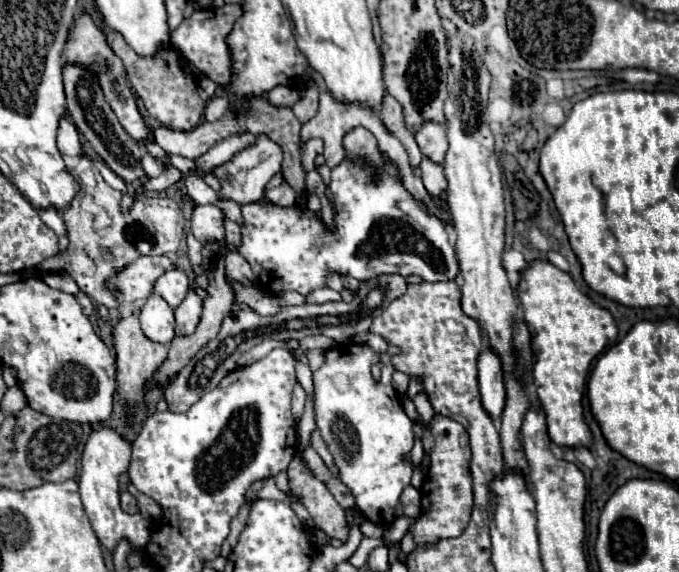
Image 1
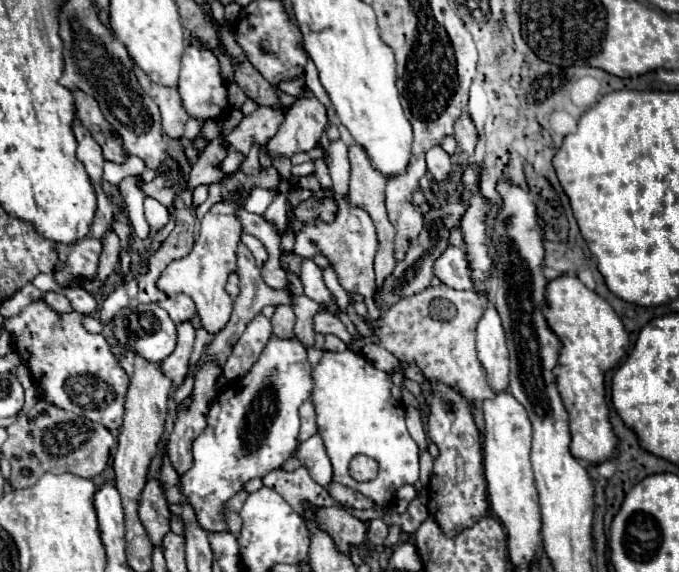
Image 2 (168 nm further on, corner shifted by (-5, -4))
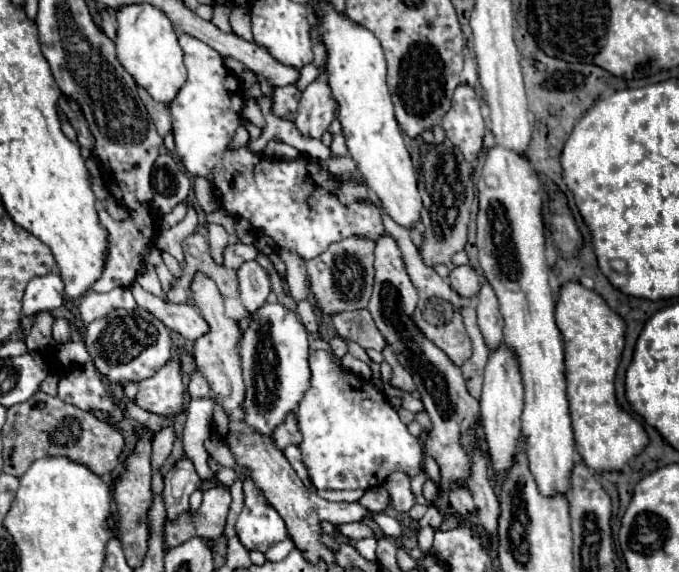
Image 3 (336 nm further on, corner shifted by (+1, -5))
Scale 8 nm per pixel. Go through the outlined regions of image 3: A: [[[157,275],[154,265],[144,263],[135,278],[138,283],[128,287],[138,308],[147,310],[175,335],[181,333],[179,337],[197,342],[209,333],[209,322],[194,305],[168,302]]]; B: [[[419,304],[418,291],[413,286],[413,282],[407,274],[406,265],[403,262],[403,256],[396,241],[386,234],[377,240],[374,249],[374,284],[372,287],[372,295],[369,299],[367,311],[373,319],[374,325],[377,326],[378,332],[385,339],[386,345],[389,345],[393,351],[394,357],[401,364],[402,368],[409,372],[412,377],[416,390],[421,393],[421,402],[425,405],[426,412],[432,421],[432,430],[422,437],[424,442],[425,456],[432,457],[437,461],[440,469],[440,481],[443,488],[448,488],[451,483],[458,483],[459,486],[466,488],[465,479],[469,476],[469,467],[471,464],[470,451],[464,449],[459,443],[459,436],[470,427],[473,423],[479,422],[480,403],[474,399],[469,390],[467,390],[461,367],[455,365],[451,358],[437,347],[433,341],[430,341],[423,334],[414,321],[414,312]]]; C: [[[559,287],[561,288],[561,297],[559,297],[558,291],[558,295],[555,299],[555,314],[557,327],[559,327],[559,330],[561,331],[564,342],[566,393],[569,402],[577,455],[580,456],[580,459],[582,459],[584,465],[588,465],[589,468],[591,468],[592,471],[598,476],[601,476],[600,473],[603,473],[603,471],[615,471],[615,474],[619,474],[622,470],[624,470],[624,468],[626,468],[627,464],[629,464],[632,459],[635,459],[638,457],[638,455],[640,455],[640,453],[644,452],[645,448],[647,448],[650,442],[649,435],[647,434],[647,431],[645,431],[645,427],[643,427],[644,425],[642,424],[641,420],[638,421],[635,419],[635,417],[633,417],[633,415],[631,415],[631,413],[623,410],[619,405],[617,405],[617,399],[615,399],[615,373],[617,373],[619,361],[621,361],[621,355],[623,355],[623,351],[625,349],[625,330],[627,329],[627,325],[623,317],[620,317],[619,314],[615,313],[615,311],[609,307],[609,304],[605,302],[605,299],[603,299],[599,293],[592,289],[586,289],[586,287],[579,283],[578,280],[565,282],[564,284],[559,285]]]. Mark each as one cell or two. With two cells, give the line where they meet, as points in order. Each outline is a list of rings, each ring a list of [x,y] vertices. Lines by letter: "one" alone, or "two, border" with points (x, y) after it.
A: two, border (138, 282), (149, 292), (167, 300)
B: one
C: one

